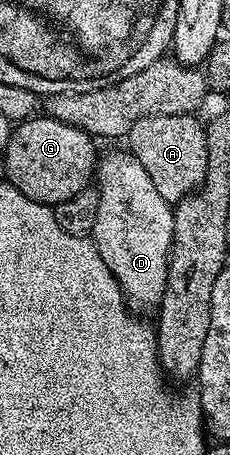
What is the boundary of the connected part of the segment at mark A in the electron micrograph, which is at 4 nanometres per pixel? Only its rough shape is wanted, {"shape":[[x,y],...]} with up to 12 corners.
{"shape":[[153,114],[130,152],[172,204],[199,189],[207,134],[197,115]]}

